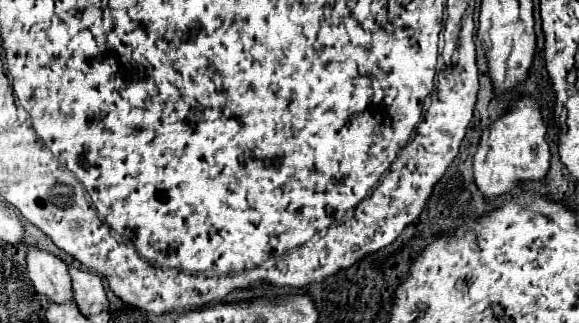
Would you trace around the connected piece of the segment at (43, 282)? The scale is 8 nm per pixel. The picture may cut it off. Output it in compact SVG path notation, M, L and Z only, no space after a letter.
M24 244L26 248L26 272L32 280L36 292L48 296L54 302L72 300L72 284L66 272L66 264L34 244Z

